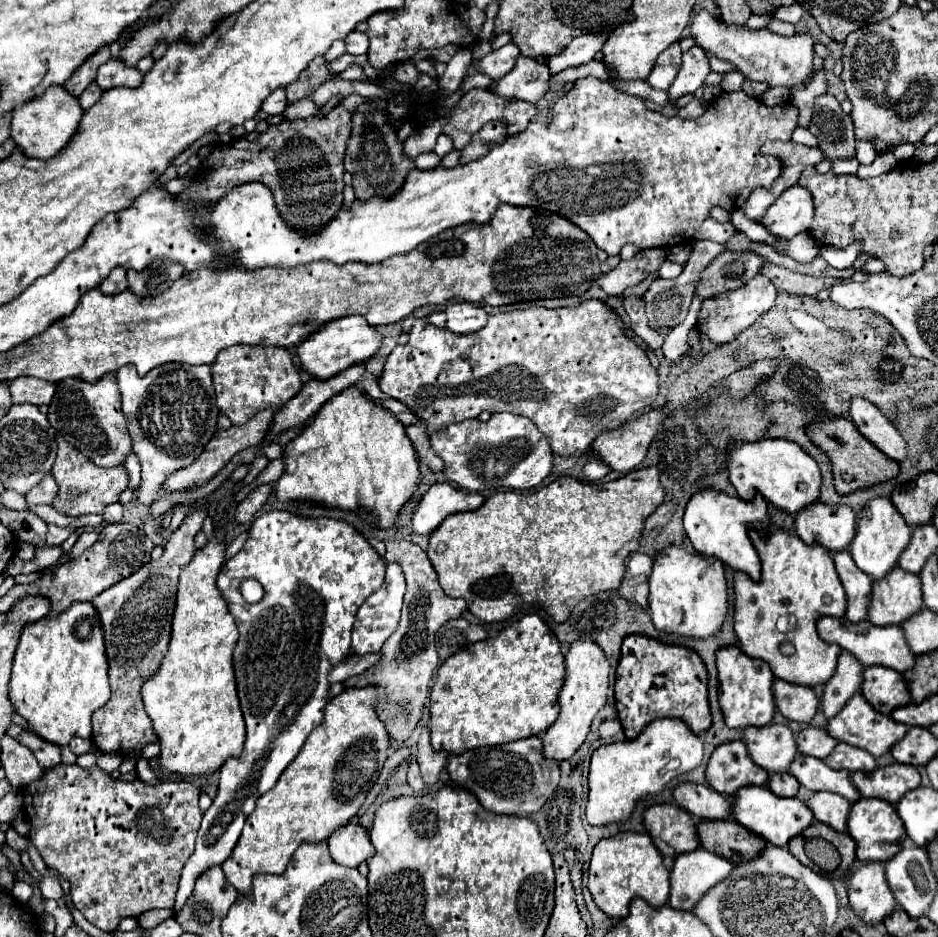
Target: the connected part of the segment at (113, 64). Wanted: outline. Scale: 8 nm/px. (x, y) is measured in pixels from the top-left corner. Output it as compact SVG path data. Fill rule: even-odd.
M113 57L109 59L105 65L99 67L99 75L97 75L97 85L105 91L105 89L113 89L113 87L139 87L143 81L143 75L139 73L137 67L125 67L121 59Z

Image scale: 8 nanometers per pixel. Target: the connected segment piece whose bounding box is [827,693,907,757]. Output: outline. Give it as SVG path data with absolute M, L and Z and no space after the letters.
M855 693L851 697L849 703L845 703L845 707L841 709L841 713L837 713L835 717L829 719L827 723L827 731L831 737L835 737L841 743L853 745L853 747L861 747L865 751L869 751L873 757L885 755L891 751L891 747L903 739L903 735L907 733L907 725L901 725L897 721L893 721L889 715L877 713L877 709L873 709L865 697L861 693Z

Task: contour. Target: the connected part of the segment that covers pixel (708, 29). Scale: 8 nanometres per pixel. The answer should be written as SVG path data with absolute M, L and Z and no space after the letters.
M699 11L691 25L693 37L699 47L715 53L719 59L725 59L753 81L765 81L771 87L787 87L793 89L813 75L813 39L809 33L797 33L793 37L775 35L769 29L749 31L747 27L727 25L725 21L713 17L707 11Z

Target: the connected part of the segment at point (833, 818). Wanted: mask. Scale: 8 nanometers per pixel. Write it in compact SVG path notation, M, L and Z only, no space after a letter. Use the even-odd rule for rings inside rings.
M813 793L811 799L805 801L805 805L813 811L813 817L829 827L833 827L835 831L845 831L847 829L847 815L851 809L851 803L837 795L837 793Z

